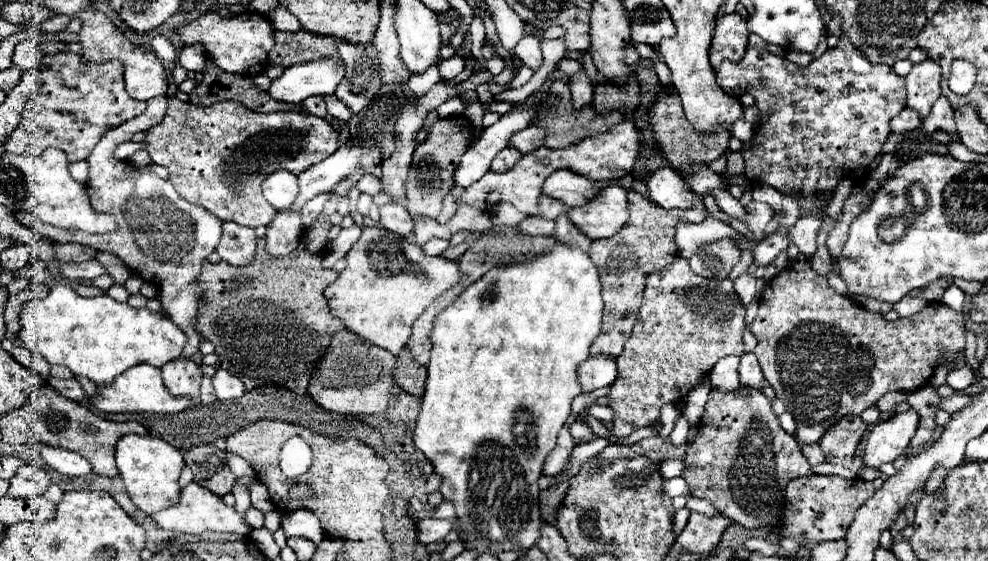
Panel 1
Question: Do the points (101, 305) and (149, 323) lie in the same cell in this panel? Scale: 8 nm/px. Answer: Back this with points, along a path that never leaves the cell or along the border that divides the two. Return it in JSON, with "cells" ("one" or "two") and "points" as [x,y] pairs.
{"cells":"one","points":[[147,323]]}

